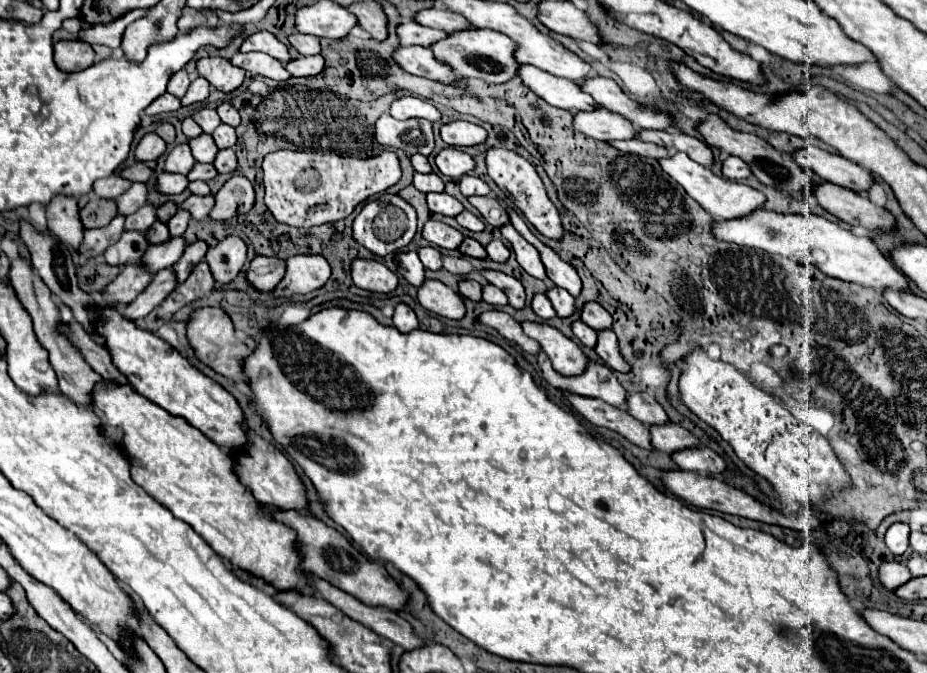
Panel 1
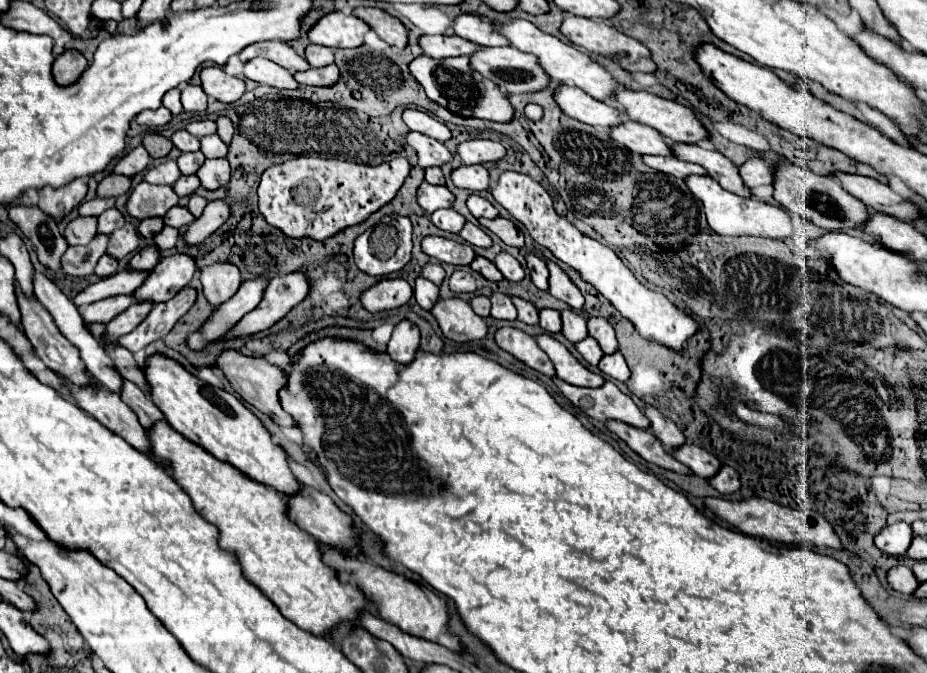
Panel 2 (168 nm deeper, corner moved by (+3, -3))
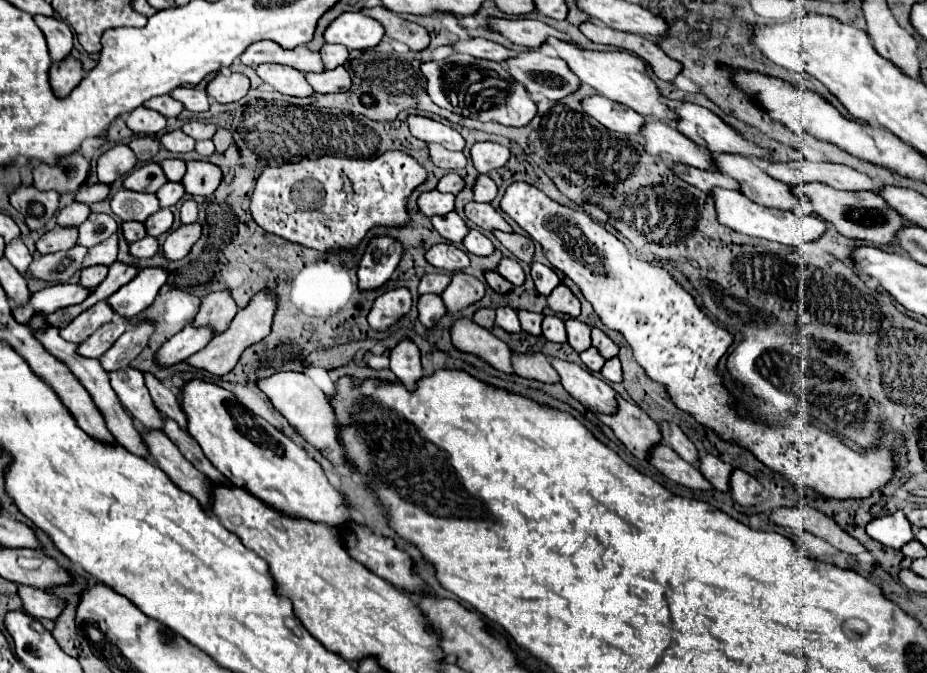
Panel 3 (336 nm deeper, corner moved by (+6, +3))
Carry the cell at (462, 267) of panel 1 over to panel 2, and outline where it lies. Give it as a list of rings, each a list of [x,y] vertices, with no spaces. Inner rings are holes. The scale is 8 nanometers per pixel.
[[[455,270],[449,278],[449,286],[453,292],[475,292],[477,290],[477,282],[471,274]]]

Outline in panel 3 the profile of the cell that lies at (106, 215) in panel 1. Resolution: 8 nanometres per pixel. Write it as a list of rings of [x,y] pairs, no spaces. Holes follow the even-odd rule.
[[[56,226],[52,230],[48,230],[38,242],[36,242],[36,250],[40,254],[52,254],[52,252],[60,252],[60,250],[68,250],[76,244],[76,228],[62,228]]]

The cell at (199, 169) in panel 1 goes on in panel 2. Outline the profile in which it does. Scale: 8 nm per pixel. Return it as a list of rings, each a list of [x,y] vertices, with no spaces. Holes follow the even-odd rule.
[[[191,174],[191,176],[181,176],[181,178],[173,184],[173,190],[175,190],[179,196],[189,196],[189,194],[193,194],[199,186],[201,186],[201,184],[199,184],[199,178],[197,178],[195,174]]]

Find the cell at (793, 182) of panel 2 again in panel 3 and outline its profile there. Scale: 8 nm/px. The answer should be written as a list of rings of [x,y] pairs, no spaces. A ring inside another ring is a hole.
[[[820,182],[804,184],[798,190],[810,198],[810,204],[816,216],[834,224],[836,230],[850,240],[868,240],[874,246],[890,246],[890,244],[896,244],[896,232],[904,224],[910,224],[896,210],[892,210],[888,202],[884,202],[880,196],[870,192],[844,192]]]

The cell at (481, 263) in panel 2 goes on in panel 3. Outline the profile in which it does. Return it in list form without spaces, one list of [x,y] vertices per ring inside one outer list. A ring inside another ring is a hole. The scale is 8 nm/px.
[[[486,272],[486,282],[494,292],[500,292],[500,294],[508,294],[514,290],[514,286],[508,280],[504,280],[498,272]]]

